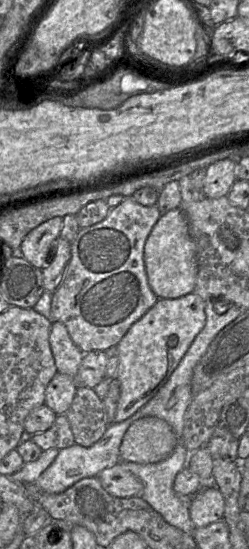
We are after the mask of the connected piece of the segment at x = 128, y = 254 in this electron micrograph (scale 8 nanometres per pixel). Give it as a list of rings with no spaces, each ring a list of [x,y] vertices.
[[[133,197],[125,200],[101,222],[80,228],[71,242],[71,258],[60,286],[52,294],[51,320],[63,323],[74,344],[83,352],[106,351],[117,346],[133,323],[139,320],[159,300],[148,283],[144,262],[144,247],[154,225],[161,217],[155,206],[143,206]]]

